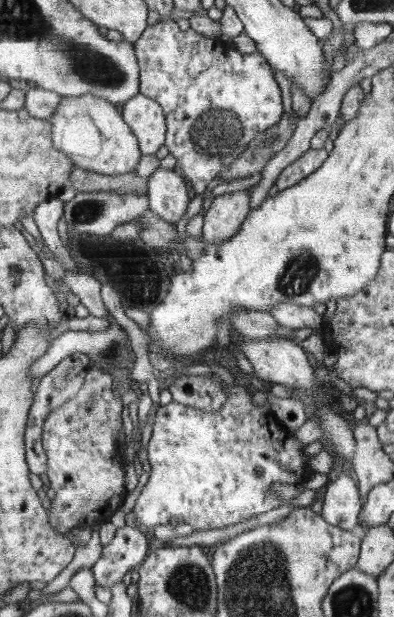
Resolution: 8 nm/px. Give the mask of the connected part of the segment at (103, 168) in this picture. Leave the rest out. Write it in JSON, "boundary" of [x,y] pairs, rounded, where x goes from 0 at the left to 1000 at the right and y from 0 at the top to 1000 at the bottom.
{"boundary":[[[162,156],[127,198],[137,237],[211,274],[266,284],[332,280],[358,258],[355,227],[317,196],[307,175],[256,156]]]}

